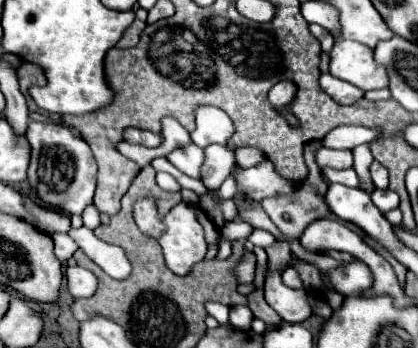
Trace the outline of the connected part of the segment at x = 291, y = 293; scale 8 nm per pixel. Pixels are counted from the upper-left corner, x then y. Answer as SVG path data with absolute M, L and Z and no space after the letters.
M280 273L268 275L264 281L266 301L268 305L286 321L286 323L302 323L312 315L312 307L308 303L306 291L290 289L282 283Z

